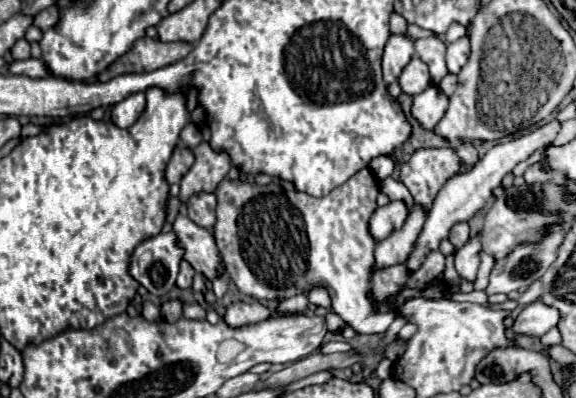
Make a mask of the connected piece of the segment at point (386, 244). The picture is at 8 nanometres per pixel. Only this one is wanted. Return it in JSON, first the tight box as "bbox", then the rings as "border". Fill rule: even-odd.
{"bbox":[375,204,427,270],"border":[[[413,204],[403,228],[391,232],[391,236],[387,236],[385,240],[379,242],[379,246],[375,250],[375,260],[377,260],[375,268],[377,270],[387,268],[391,264],[399,264],[409,256],[421,228],[425,224],[425,218],[427,218],[425,208],[421,204]]]}

